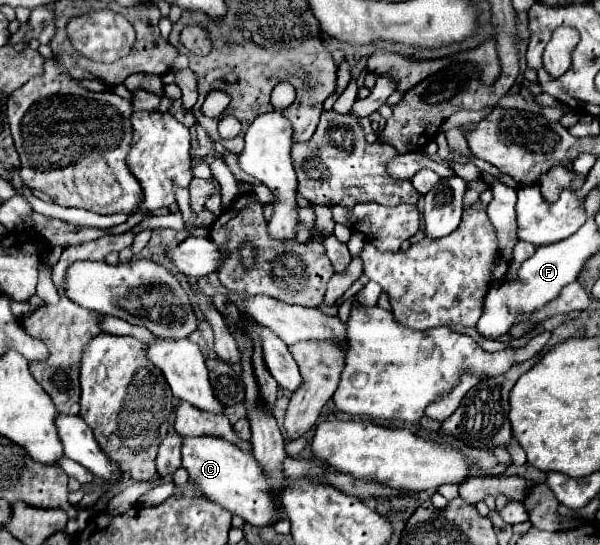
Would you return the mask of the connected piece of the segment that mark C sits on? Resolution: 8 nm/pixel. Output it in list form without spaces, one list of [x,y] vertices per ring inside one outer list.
[[[211,434],[183,438],[181,454],[181,466],[189,472],[189,482],[201,490],[201,496],[207,502],[215,502],[217,506],[227,508],[233,516],[241,516],[253,526],[271,526],[283,518],[279,506],[271,500],[269,480],[263,476],[261,468],[249,452],[239,450],[239,446],[227,442],[225,438],[215,438]]]

